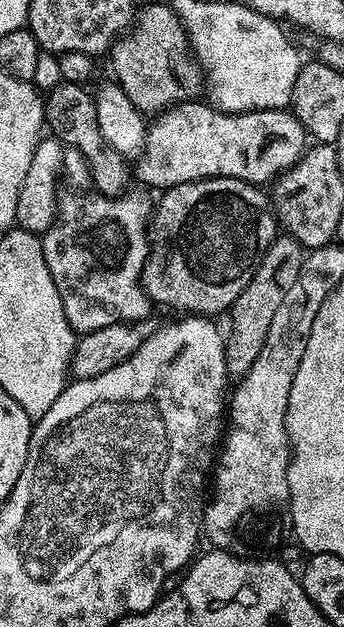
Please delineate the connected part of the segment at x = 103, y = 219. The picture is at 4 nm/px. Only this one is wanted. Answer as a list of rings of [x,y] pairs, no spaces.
[[[93,192],[85,194],[82,198],[62,197],[59,202],[57,219],[47,228],[45,233],[40,235],[43,244],[43,260],[47,260],[47,268],[51,272],[51,280],[55,280],[55,288],[59,288],[59,300],[63,300],[63,312],[67,312],[67,320],[71,328],[78,334],[87,334],[90,330],[98,330],[105,325],[113,325],[116,322],[135,322],[150,317],[149,309],[151,303],[141,288],[141,269],[145,258],[149,254],[149,243],[147,241],[147,218],[141,215],[141,206],[137,202],[125,202],[124,197],[104,198],[103,195]]]

